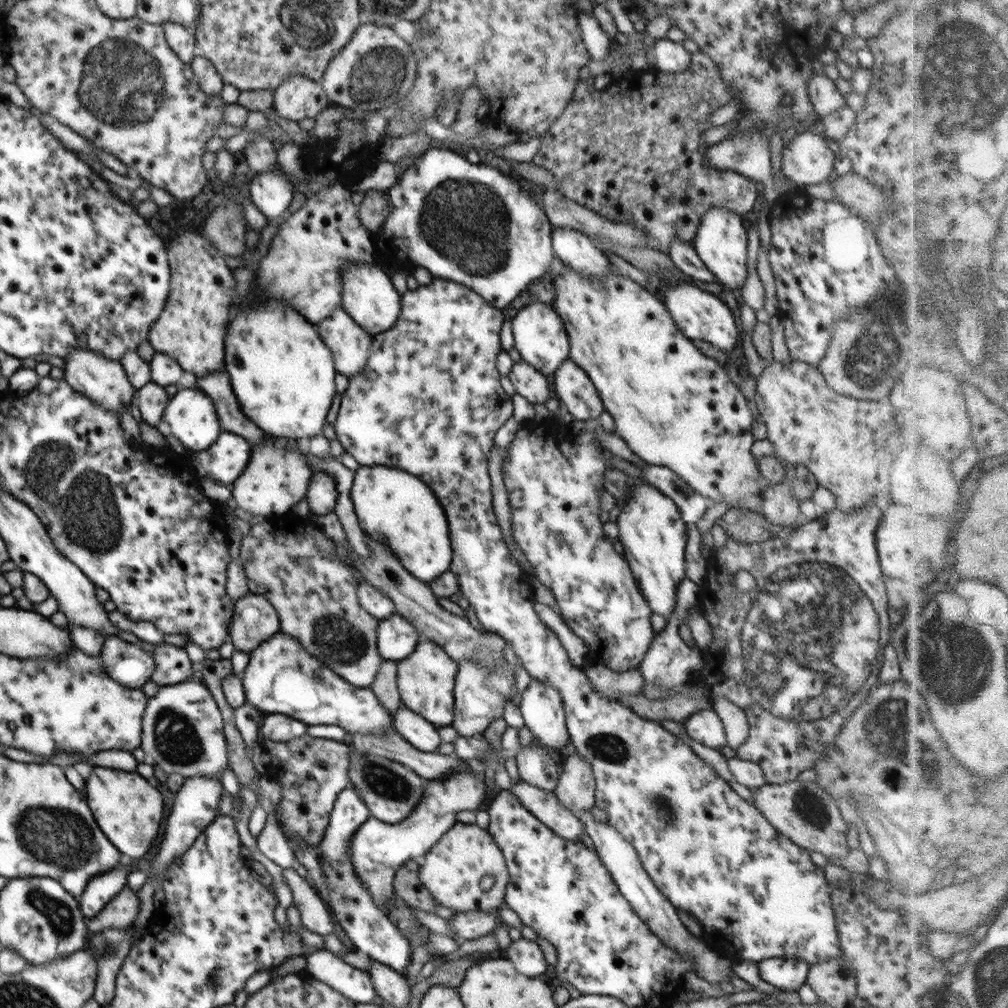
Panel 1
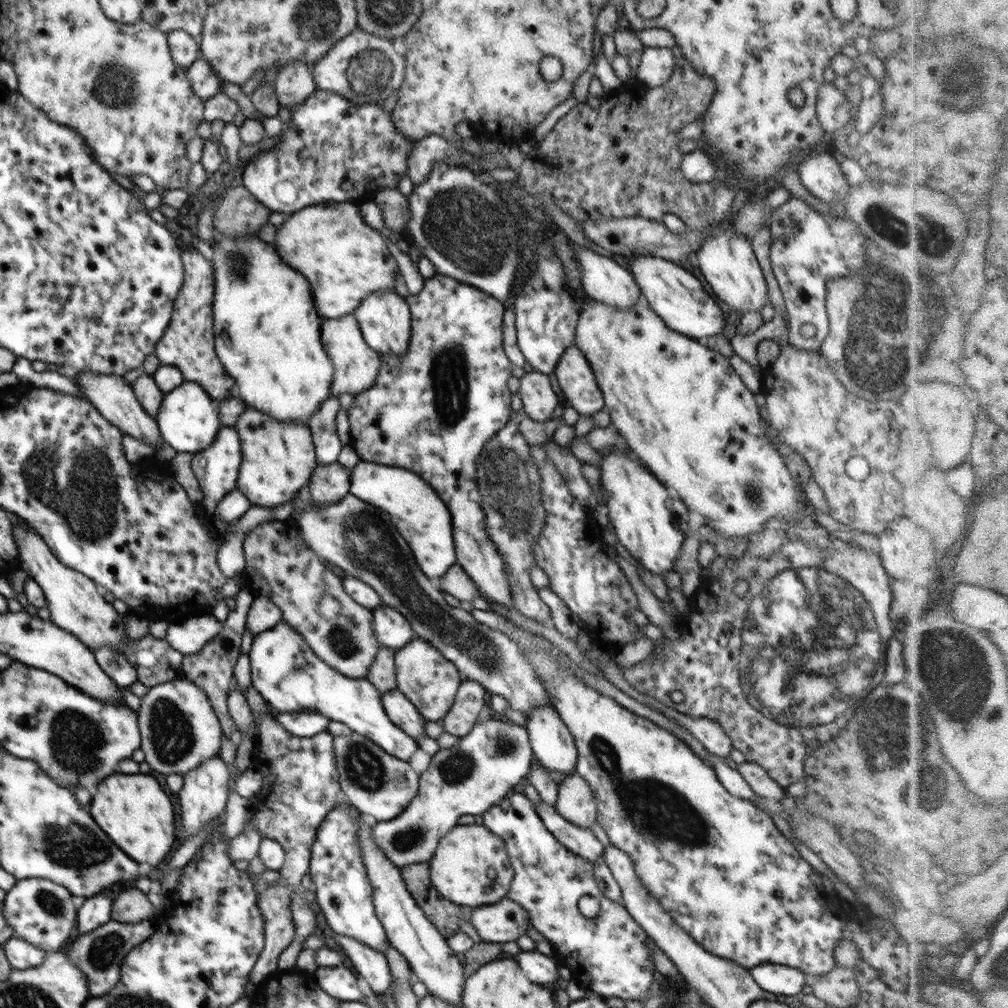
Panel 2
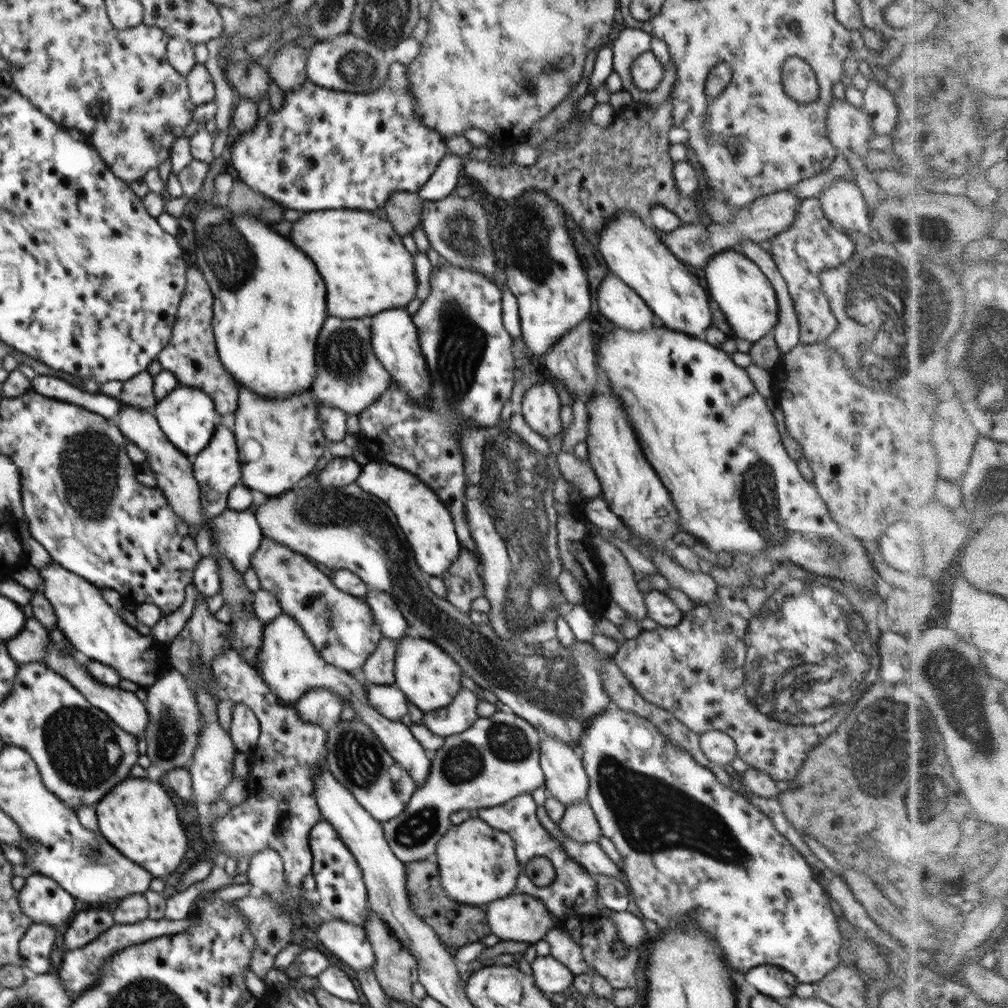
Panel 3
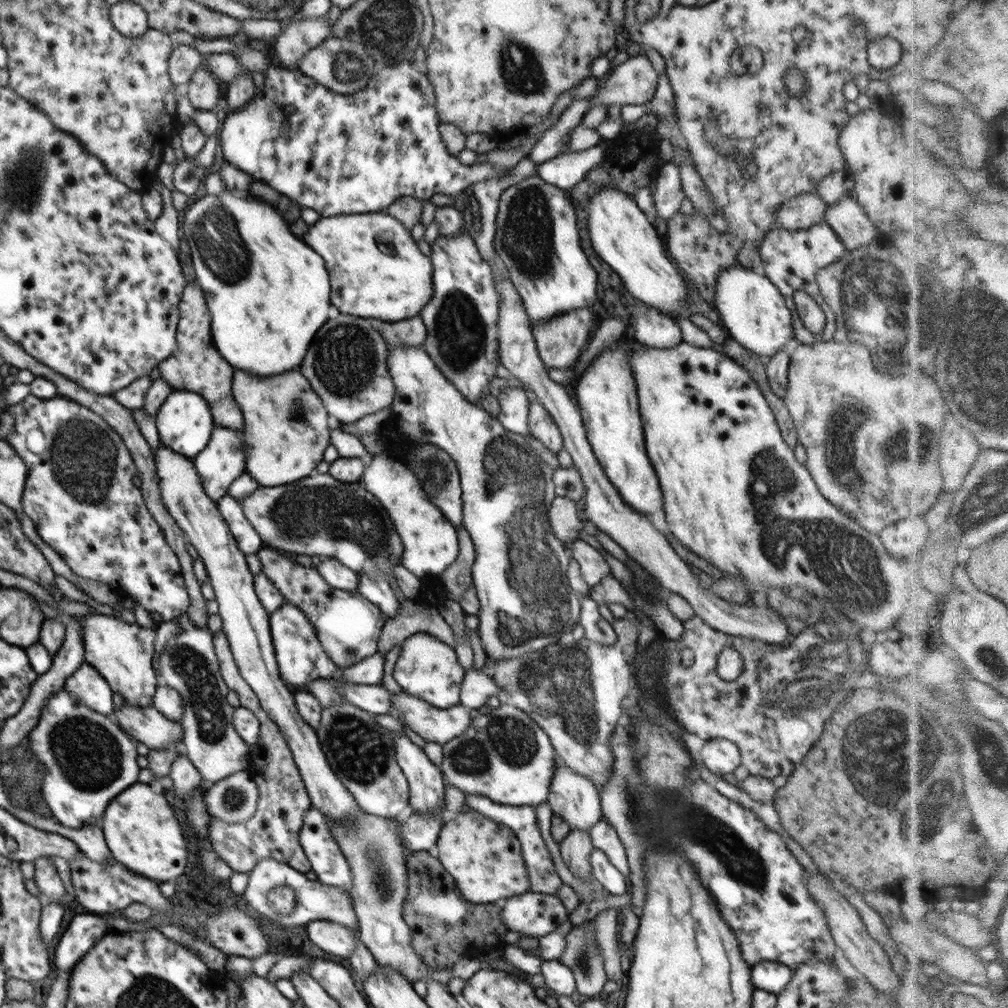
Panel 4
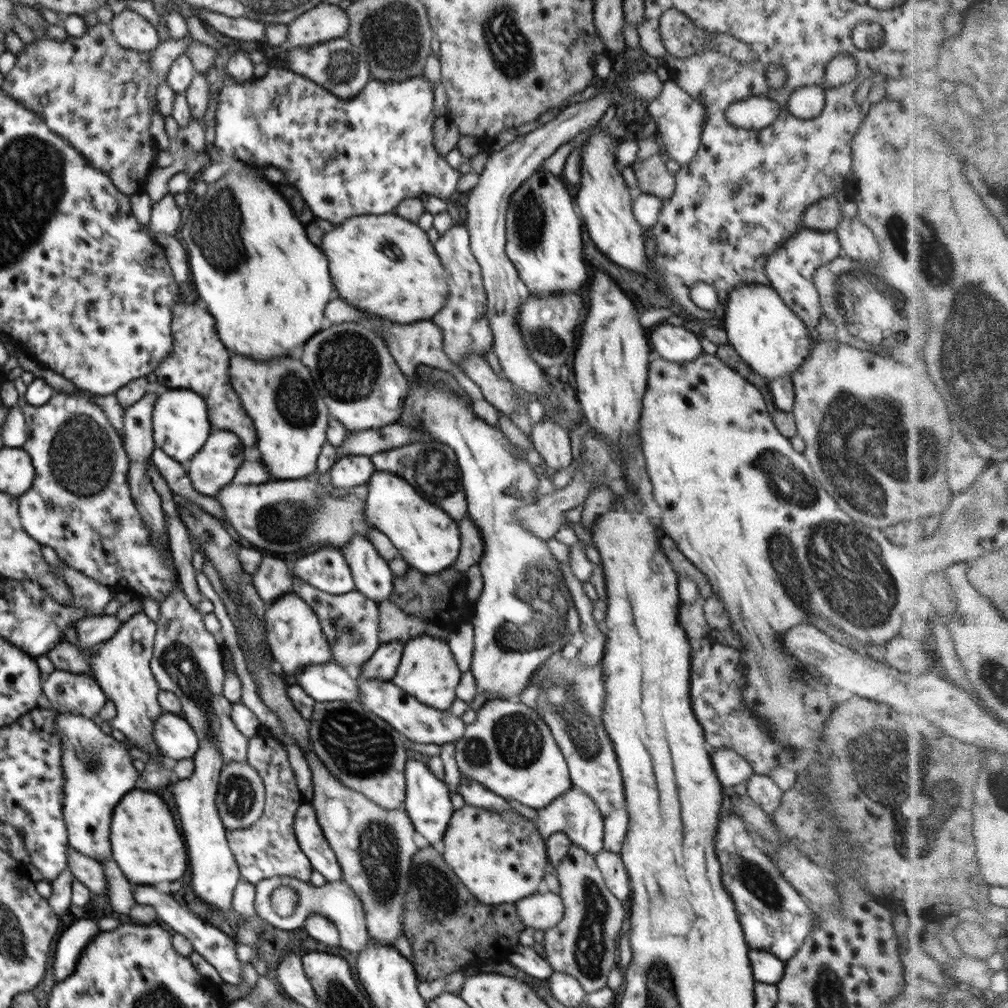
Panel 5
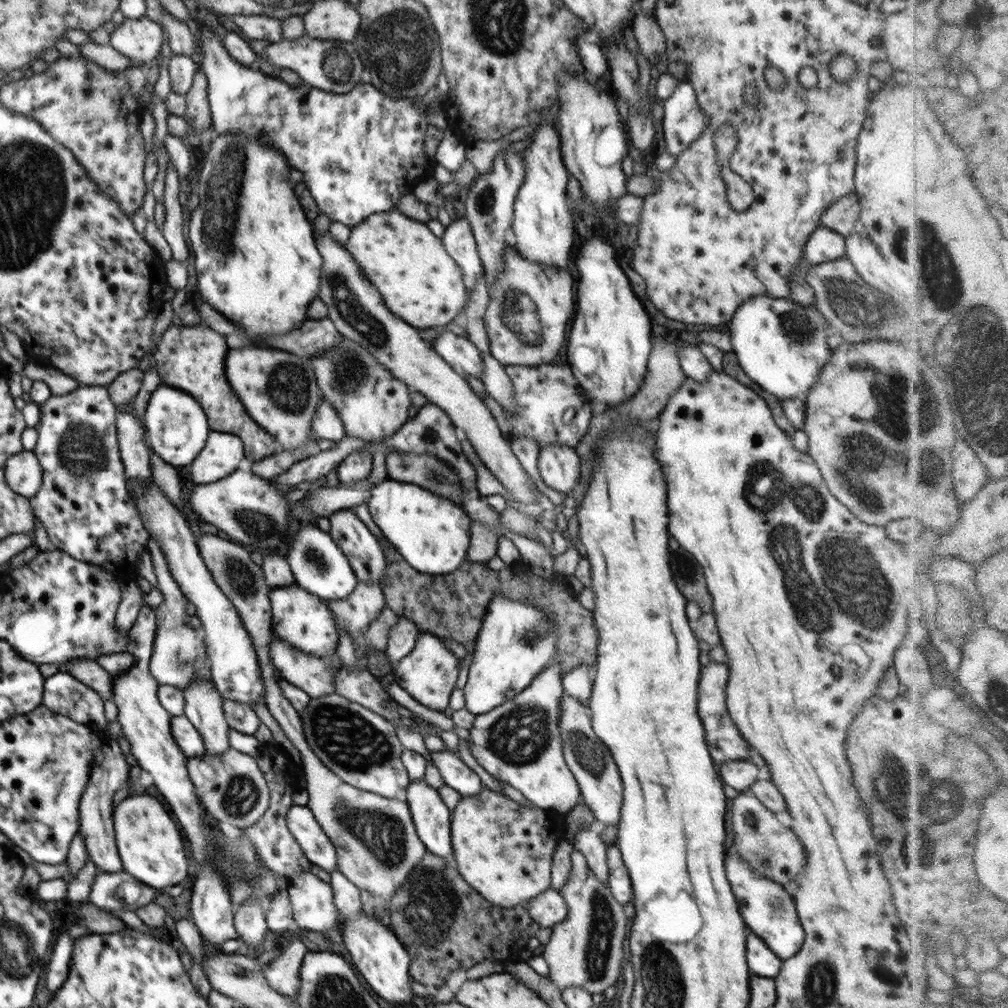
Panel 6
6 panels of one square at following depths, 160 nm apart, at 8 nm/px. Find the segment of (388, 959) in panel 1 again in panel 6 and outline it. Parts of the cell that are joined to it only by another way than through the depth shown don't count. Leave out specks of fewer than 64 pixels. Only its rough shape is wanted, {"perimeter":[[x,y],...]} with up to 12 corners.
{"perimeter":[[307,805],[287,825],[315,869],[338,870],[336,850]]}

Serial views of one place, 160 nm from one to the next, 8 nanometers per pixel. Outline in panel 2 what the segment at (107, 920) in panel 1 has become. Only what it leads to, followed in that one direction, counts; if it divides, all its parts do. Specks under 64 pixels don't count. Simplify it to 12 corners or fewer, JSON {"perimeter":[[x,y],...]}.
{"perimeter":[[135,887],[112,903],[111,920],[137,923],[154,918],[156,908]]}

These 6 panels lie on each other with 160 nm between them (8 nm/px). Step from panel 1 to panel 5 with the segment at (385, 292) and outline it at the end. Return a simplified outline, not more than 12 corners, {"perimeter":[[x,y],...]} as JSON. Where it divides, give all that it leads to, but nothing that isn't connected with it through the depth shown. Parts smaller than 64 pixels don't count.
{"perimeter":[[441,382],[396,423],[457,455],[485,550],[478,694],[518,699],[581,624],[547,541],[513,516],[540,473]]}

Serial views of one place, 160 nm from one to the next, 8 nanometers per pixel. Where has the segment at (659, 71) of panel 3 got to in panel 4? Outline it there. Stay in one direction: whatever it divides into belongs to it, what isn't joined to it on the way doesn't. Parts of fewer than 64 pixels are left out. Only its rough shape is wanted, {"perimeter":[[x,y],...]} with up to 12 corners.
{"perimeter":[[639,54],[604,79],[595,104],[644,104],[659,73]]}

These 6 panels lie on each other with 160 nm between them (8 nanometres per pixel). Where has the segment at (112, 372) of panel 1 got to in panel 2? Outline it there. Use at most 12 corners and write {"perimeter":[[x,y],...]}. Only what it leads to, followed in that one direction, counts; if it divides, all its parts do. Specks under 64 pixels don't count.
{"perimeter":[[78,373],[74,382],[108,422],[154,447],[157,420],[123,377]]}

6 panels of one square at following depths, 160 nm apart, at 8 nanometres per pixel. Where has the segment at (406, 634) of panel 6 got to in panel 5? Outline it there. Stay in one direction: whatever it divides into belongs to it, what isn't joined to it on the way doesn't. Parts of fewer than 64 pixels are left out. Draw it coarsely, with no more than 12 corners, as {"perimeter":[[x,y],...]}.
{"perimeter":[[381,643],[359,678],[390,681],[405,643]]}

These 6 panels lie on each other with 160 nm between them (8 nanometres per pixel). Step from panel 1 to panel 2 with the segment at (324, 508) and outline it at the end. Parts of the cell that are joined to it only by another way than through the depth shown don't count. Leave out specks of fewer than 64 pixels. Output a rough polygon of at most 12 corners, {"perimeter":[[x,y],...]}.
{"perimeter":[[318,465],[309,488],[314,504],[336,504],[350,492],[351,469]]}

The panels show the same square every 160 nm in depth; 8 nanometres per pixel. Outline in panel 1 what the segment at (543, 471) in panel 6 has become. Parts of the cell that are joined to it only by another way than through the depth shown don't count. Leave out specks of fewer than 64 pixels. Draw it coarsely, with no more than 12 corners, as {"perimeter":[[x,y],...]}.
{"perimeter":[[526,362],[508,375],[515,390],[533,404],[550,397],[548,378]]}

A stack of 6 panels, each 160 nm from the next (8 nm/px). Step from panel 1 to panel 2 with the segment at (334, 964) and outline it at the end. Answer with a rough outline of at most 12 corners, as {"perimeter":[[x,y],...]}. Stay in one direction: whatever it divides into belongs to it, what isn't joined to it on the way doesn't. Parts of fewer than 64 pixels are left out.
{"perimeter":[[319,966],[320,988],[340,1001],[362,1001],[360,977],[345,966]]}

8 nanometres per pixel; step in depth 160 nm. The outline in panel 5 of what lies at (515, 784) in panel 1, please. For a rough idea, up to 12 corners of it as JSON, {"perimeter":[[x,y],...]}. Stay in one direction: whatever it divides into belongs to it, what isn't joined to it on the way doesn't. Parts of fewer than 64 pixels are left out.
{"perimeter":[[602,850],[595,861],[618,900],[631,896],[629,876],[618,854]]}

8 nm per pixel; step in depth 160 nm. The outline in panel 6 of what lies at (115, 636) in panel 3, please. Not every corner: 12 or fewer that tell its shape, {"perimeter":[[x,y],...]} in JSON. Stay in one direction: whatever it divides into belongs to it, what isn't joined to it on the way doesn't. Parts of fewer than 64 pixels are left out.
{"perimeter":[[143,605],[113,676],[116,722],[154,778],[198,866],[228,880],[232,908],[289,886],[207,821],[170,732],[149,662],[156,610]]}

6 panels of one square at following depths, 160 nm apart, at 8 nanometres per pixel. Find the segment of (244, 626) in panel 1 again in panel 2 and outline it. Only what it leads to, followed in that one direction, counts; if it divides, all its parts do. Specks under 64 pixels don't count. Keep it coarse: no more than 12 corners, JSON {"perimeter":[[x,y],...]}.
{"perimeter":[[269,598],[252,601],[245,630],[255,635],[282,622]]}

